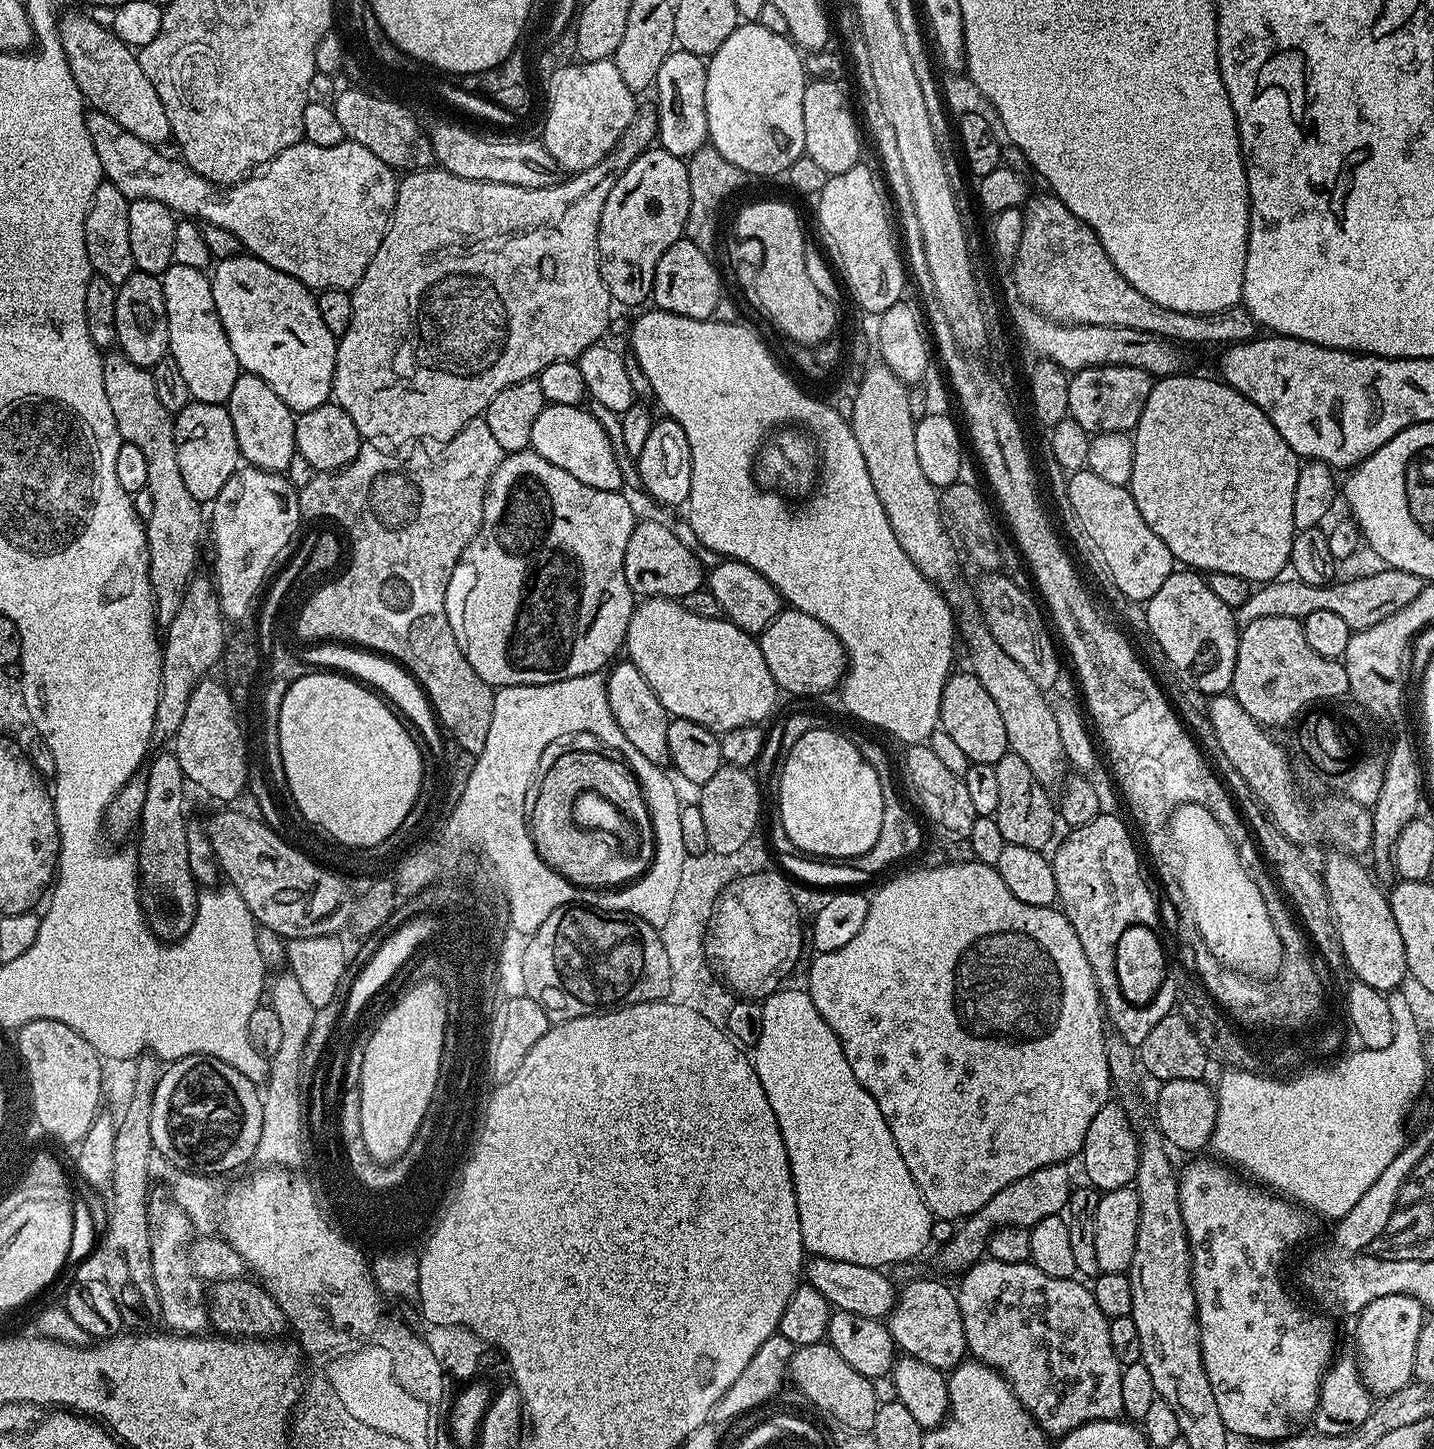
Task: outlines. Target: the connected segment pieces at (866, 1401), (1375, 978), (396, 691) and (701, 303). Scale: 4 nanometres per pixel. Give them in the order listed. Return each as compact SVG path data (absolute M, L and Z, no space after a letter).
M821 1342L819 1344L799 1345L792 1353L792 1360L788 1363L788 1376L796 1383L796 1388L817 1408L820 1412L825 1412L833 1421L842 1422L846 1427L852 1428L853 1432L871 1432L874 1426L874 1414L878 1414L880 1403L874 1398L874 1386L871 1380L867 1380L854 1366L849 1366L843 1360L842 1354L834 1350L831 1344Z
M1332 854L1322 867L1324 885L1328 888L1328 901L1332 904L1332 914L1336 918L1338 934L1342 938L1342 950L1344 951L1344 963L1347 971L1357 980L1361 980L1367 986L1382 993L1389 993L1399 989L1403 980L1408 976L1406 966L1406 946L1402 946L1402 934L1398 934L1398 922L1394 922L1394 914L1388 905L1385 889L1380 889L1375 884L1373 873L1368 872L1359 864L1357 857L1352 854Z
M333 641L316 642L304 648L306 649L302 652L299 651L298 657L309 668L335 671L368 685L373 691L380 693L406 720L413 717L413 708L420 706L420 710L422 710L422 703L427 700L424 689L415 676L399 661L395 661L391 657Z
M686 238L674 242L662 258L658 258L658 270L654 270L651 303L659 311L678 314L695 320L710 320L717 315L716 303L720 300L720 276L712 265L713 257L698 250L694 242Z

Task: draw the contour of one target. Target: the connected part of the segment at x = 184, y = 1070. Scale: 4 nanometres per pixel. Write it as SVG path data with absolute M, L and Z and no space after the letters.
M187 1056L171 1061L161 1071L160 1080L153 1092L153 1106L150 1117L150 1138L152 1147L168 1159L167 1163L184 1172L215 1178L223 1172L240 1168L256 1155L258 1138L262 1138L262 1092L234 1066L226 1066L218 1058L209 1056Z

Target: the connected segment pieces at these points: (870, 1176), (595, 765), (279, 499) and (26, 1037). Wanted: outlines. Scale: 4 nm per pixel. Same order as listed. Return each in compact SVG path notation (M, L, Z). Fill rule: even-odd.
M781 987L773 996L767 997L762 1004L762 1038L758 1038L754 1049L756 1061L754 1067L758 1078L762 1082L762 1090L766 1090L766 1098L770 1102L770 1110L774 1110L774 1118L780 1127L782 1142L788 1151L788 1161L792 1171L792 1185L796 1191L798 1214L802 1226L802 1242L805 1253L812 1256L830 1258L838 1262L854 1262L854 1266L870 1266L883 1269L884 1265L884 1212L888 1212L888 1260L892 1264L904 1264L912 1260L928 1244L932 1236L934 1217L926 1202L920 1199L920 1191L910 1178L910 1170L906 1170L906 1162L902 1162L902 1154L898 1154L898 1142L894 1142L894 1134L890 1134L890 1126L886 1118L882 1118L882 1110L878 1110L878 1102L854 1078L854 1070L850 1070L850 1062L846 1062L846 1054L842 1050L842 1042L830 1030L828 1023L818 1014L818 1006L810 998L810 994L803 987Z
M603 751L562 754L554 766L544 773L542 790L538 790L536 800L530 805L535 809L530 817L530 831L536 853L558 875L565 876L577 886L623 886L643 876L652 864L654 852L651 847L631 848L635 836L648 841L653 839L652 817L644 805L640 785L627 764L611 760Z
M240 466L211 501L210 508L212 568L216 571L214 587L220 600L220 612L240 616L246 614L248 598L253 597L256 587L269 579L272 563L289 551L301 527L300 494L287 475Z
M32 1020L19 1028L15 1036L15 1047L24 1049L24 1056L27 1056L31 1068L37 1112L44 1124L56 1132L52 1140L60 1144L79 1145L101 1111L100 1056L94 1046L90 1046L90 1042L82 1038L82 1034L70 1030L70 1026L62 1022ZM62 1104L66 1104L65 1113Z

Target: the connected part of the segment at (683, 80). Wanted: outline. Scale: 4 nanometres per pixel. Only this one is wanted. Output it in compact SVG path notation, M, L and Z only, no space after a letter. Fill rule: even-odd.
M683 50L673 52L662 62L656 75L656 135L659 147L670 154L687 158L709 143L708 119L706 118L706 74L705 57Z

